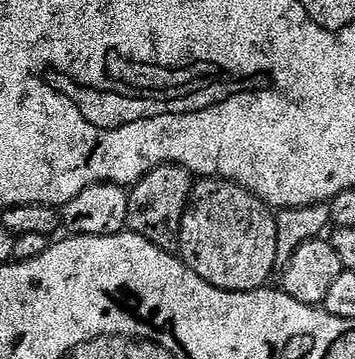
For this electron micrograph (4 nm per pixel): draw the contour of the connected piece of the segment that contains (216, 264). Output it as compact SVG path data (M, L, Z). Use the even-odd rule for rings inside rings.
M212 185L209 191L204 191L200 196L189 202L187 211L180 219L178 232L179 258L189 271L193 271L199 279L206 281L211 287L219 291L231 291L233 293L247 293L261 290L264 283L272 275L272 270L277 270L276 257L276 215L256 196L242 187L235 185Z

